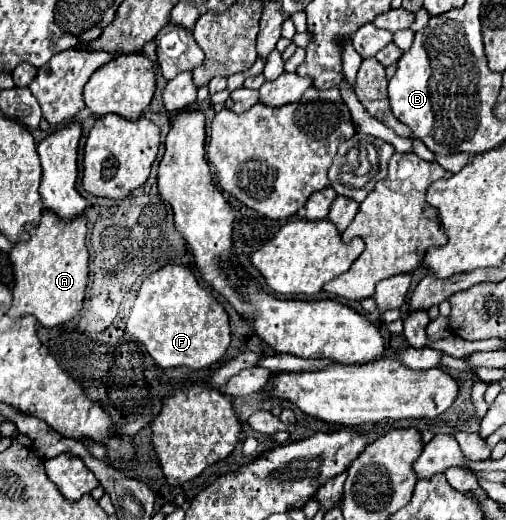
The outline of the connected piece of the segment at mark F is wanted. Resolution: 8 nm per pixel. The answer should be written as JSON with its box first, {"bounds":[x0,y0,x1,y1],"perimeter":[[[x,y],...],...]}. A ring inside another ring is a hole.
{"bounds":[126,264,230,368],"perimeter":[[[168,264],[142,282],[126,328],[144,342],[160,368],[206,368],[218,362],[230,344],[228,314],[210,291],[198,284],[196,276],[180,264]]]}

